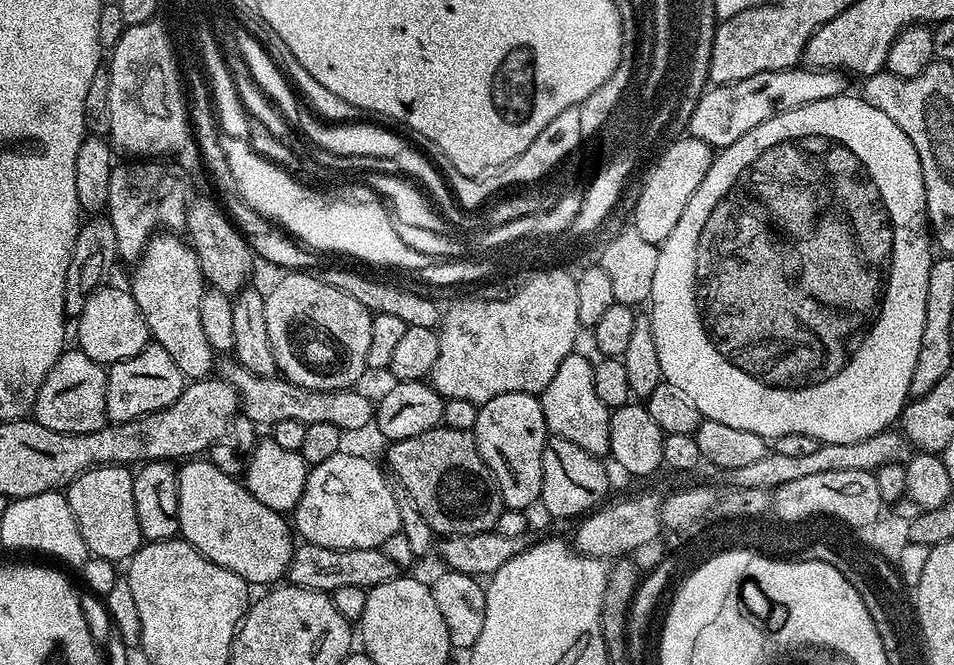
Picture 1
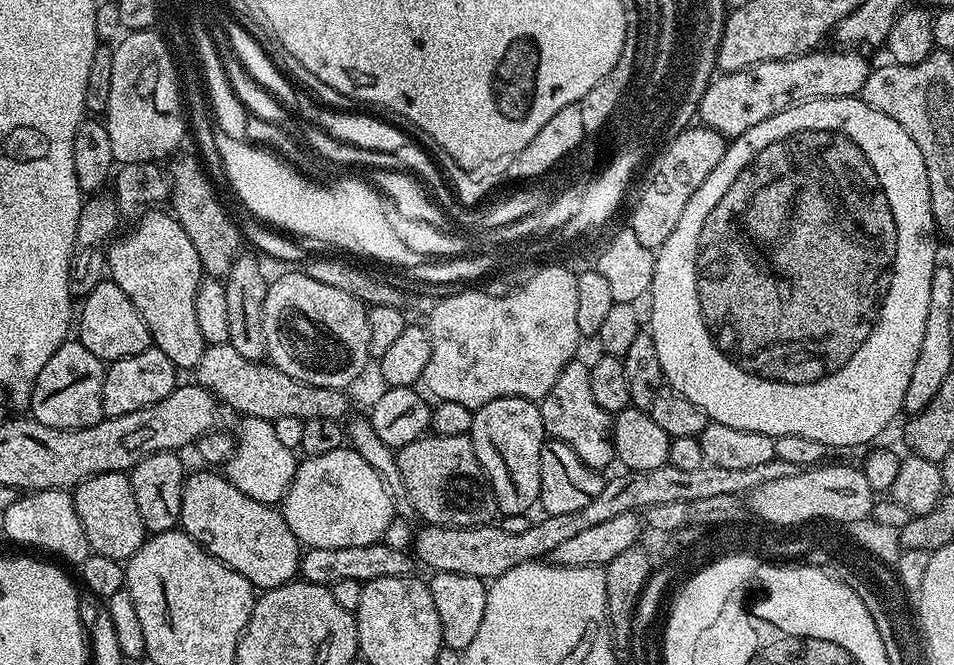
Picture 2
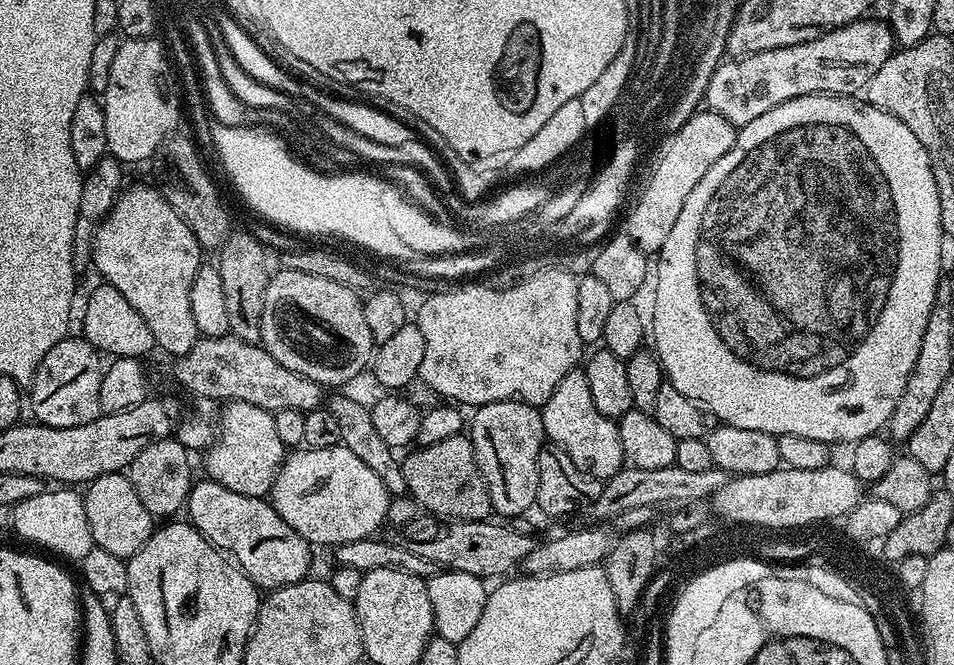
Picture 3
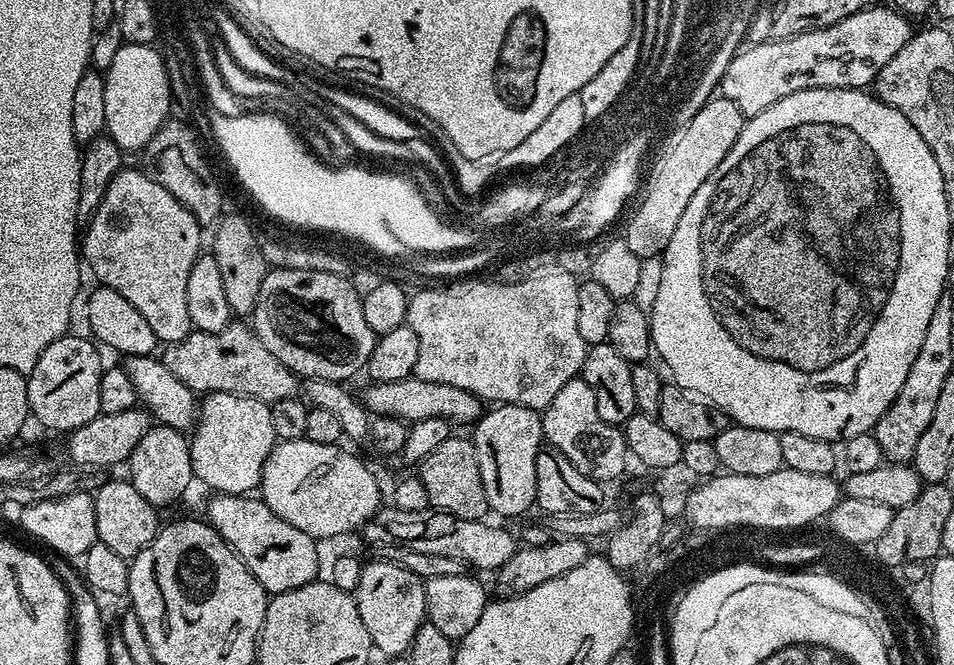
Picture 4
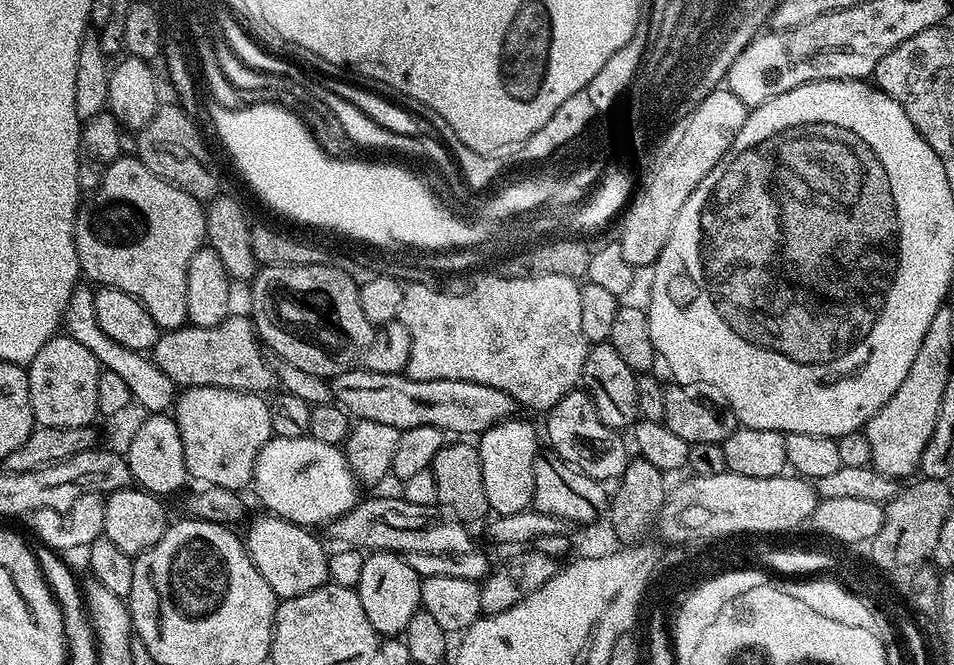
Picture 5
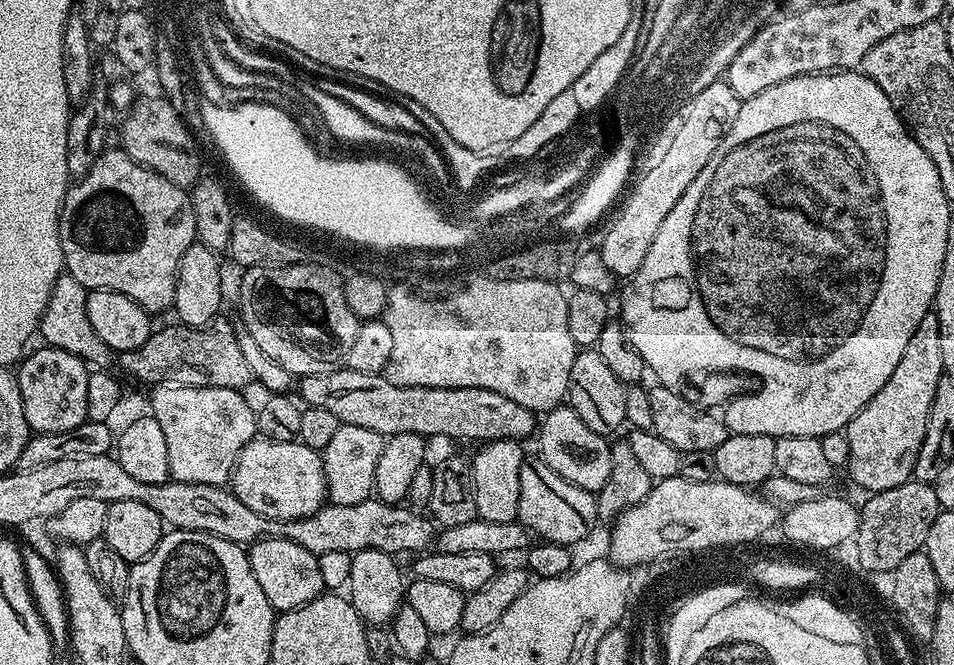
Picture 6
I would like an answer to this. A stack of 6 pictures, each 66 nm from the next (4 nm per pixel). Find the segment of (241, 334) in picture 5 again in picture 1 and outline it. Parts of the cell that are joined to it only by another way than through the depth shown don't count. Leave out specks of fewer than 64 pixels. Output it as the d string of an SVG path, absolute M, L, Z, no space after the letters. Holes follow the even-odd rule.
M229 363L226 379L240 395L240 408L256 424L271 426L278 422L302 422L305 426L314 422L327 422L329 426L338 426L345 434L360 432L374 420L374 400L364 392L356 392L355 387L338 390L314 390L303 388L293 380L286 380L279 375L259 376L250 374L241 364Z

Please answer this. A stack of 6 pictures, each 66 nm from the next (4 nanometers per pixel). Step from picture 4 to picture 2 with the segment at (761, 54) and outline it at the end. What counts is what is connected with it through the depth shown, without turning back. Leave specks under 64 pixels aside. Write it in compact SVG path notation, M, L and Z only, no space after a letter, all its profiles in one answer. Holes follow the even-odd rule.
M813 50L804 52L800 56L791 56L785 60L771 60L758 62L749 68L737 72L726 72L717 75L711 81L705 93L702 94L698 111L698 120L703 127L714 130L726 138L735 138L746 134L748 128L758 126L775 112L805 100L825 100L839 96L856 96L862 90L870 71L870 63L860 50L836 50L840 52L820 52Z

